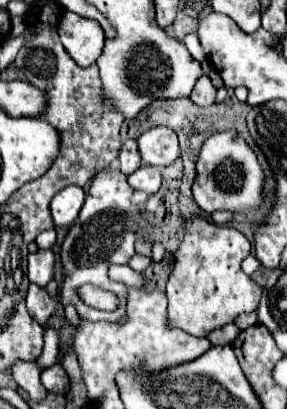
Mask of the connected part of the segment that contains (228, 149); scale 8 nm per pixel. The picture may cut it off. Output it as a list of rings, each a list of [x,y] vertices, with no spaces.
[[[238,130],[218,132],[206,138],[196,160],[196,180],[192,186],[194,200],[206,214],[230,210],[234,214],[254,214],[264,202],[264,170]]]

